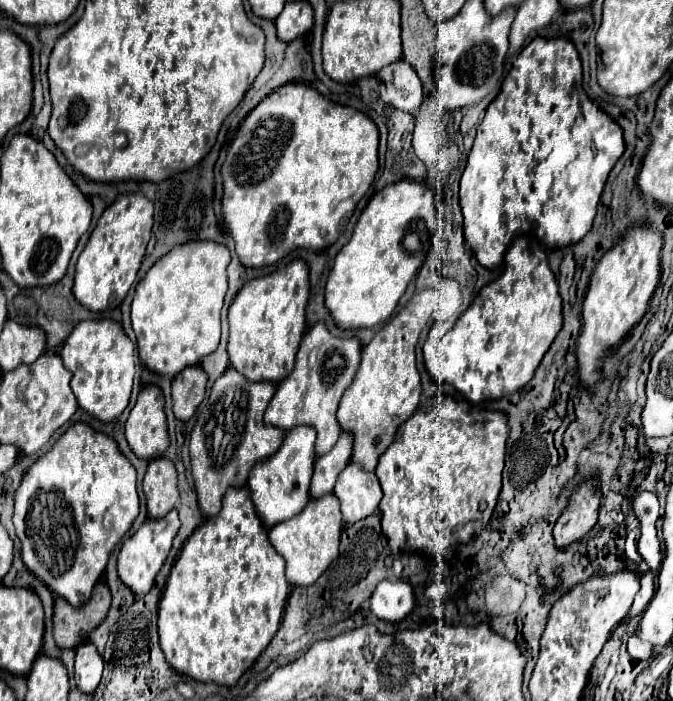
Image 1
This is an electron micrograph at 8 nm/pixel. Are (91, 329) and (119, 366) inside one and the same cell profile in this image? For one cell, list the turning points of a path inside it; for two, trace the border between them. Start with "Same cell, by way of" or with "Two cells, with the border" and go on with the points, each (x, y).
Same cell, by way of (101, 327), (102, 354)

